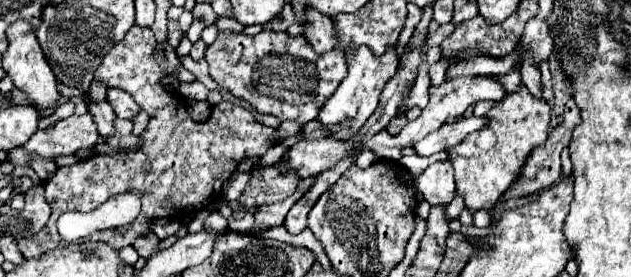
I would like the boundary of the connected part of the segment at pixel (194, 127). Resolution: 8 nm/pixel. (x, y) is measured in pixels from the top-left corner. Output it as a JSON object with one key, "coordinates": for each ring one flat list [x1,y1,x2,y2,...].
{"coordinates":[[134,26,104,56,96,72,96,78,102,78,108,86,126,90,148,114,150,120,148,128,142,132,142,146,130,152,96,154,76,164,58,168,54,176,48,178,44,184,46,202,52,208,50,220,38,234,16,240,18,250,26,260,66,244,56,230,56,220,60,214,68,210,92,212,110,196,122,192,132,192,140,196,142,212,134,222,126,226,94,232,90,240,104,240,104,244,116,250,130,246,134,242,134,236,150,230,150,222,154,218,182,218,208,208,214,200,220,198,224,178,228,180,244,158,264,156,268,148,276,144,274,134,278,130,258,124,246,108,230,102,218,102,206,122,194,122,186,112,186,102,176,92,166,90,166,86,162,84,166,72,154,60,156,44,158,42,150,28]]}

